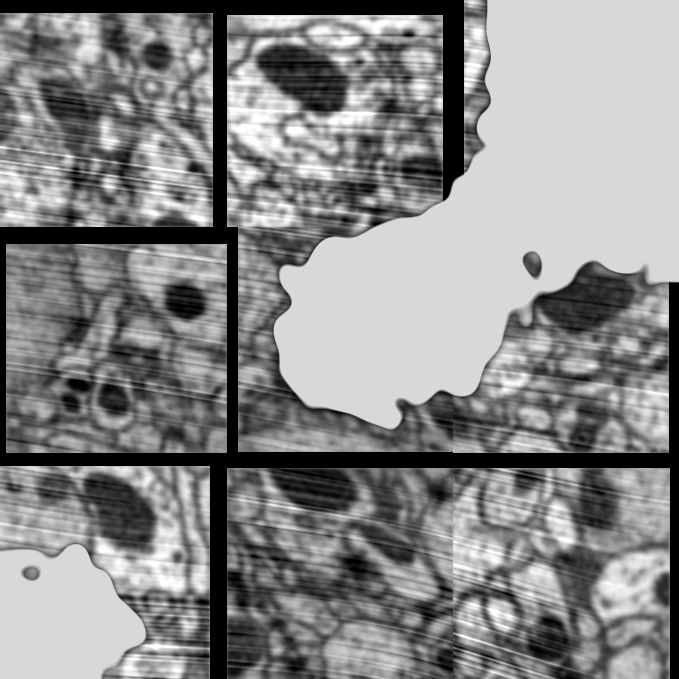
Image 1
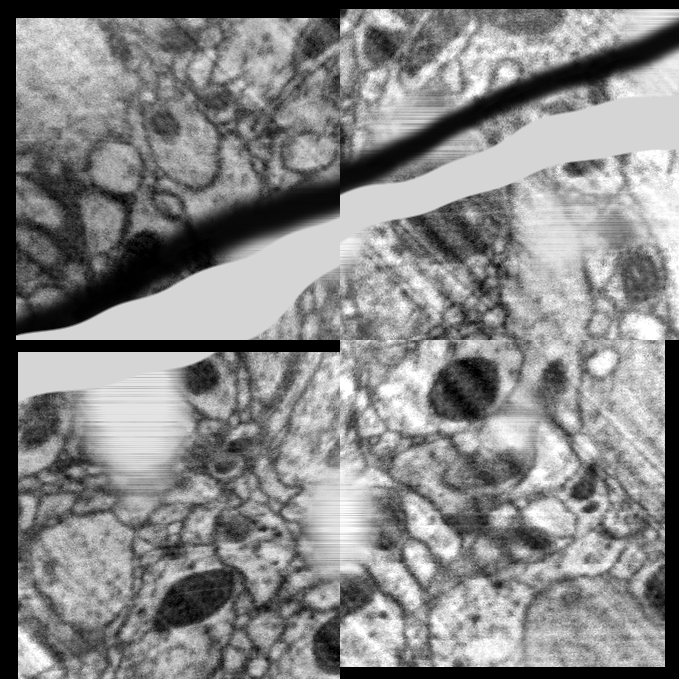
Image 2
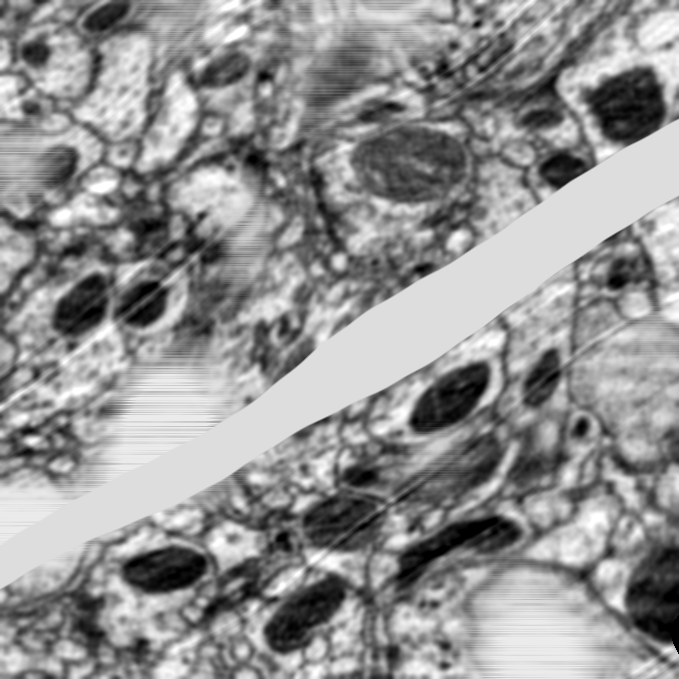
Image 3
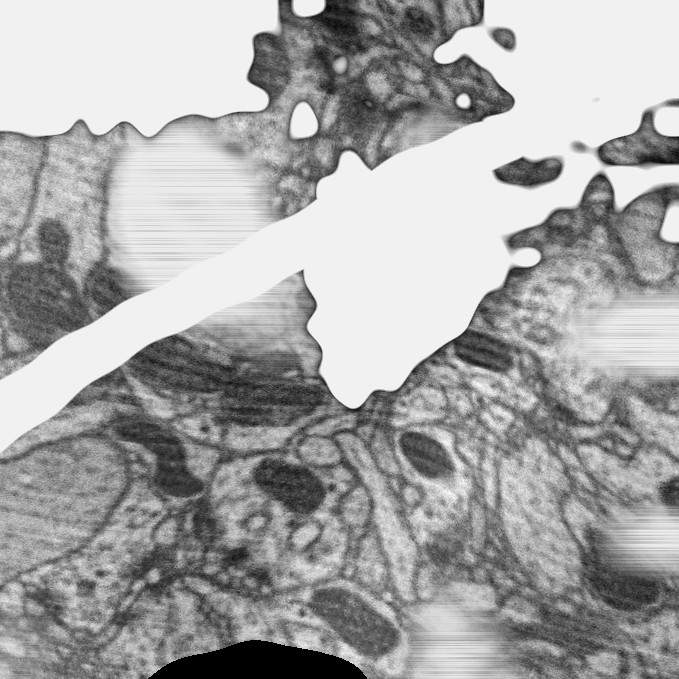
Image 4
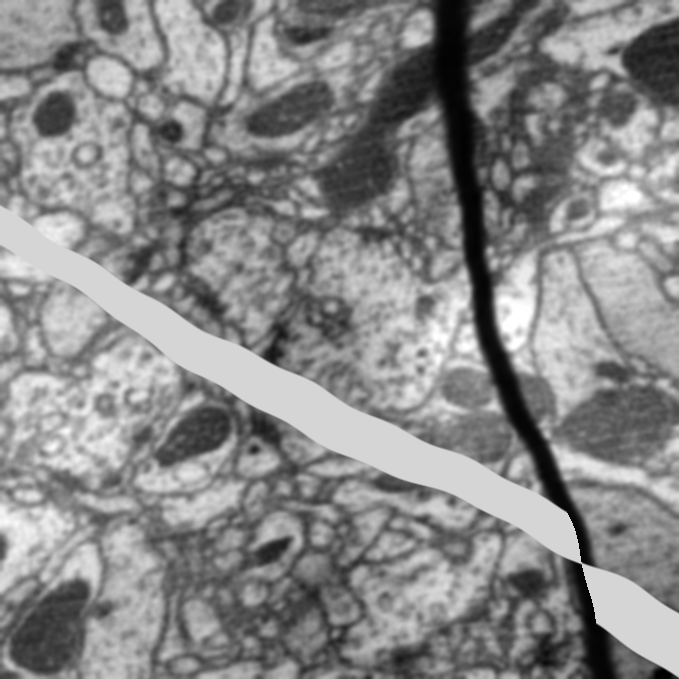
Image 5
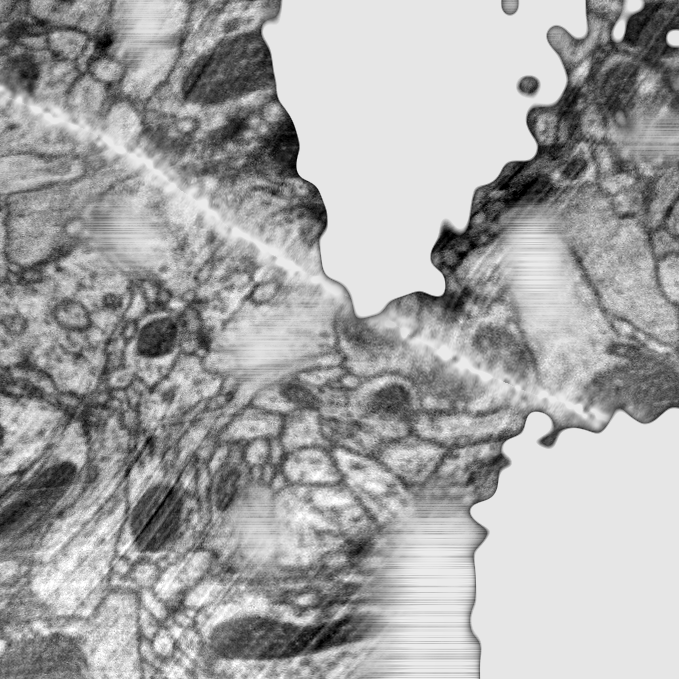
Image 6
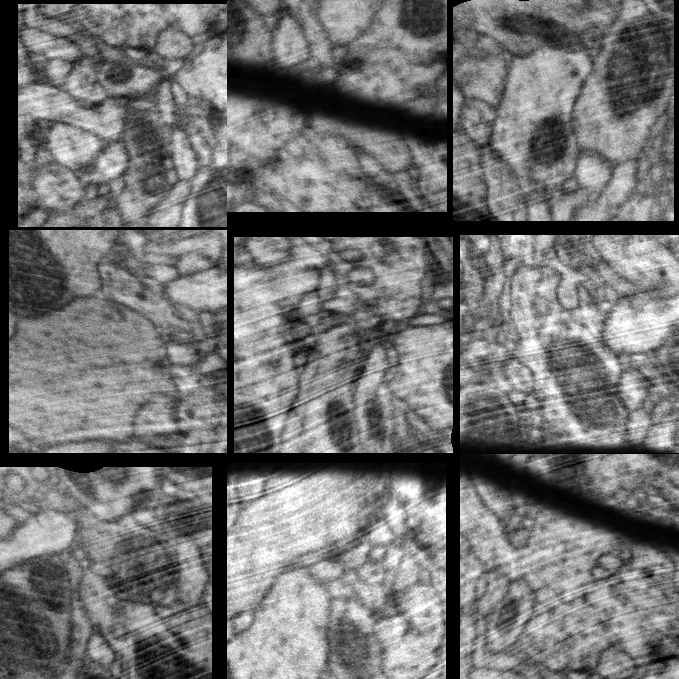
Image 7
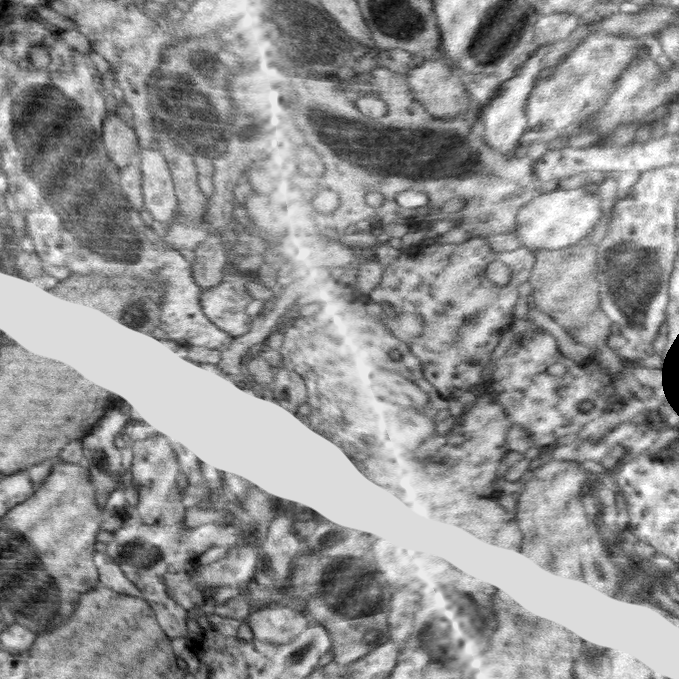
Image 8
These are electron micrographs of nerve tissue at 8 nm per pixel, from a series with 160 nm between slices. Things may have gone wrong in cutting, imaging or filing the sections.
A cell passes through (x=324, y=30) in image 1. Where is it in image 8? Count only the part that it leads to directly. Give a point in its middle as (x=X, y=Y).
(x=275, y=624)

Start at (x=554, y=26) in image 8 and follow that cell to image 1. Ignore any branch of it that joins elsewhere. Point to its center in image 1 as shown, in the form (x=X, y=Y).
(x=559, y=517)

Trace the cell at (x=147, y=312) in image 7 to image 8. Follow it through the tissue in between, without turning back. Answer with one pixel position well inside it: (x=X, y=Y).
(x=112, y=576)

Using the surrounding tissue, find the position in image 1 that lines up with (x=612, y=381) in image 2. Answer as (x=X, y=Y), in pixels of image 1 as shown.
(x=40, y=278)

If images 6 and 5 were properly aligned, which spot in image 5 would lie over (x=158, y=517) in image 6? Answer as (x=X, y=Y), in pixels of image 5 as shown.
(x=213, y=618)

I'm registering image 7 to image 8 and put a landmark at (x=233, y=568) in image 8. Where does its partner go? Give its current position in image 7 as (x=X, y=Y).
(x=36, y=70)

